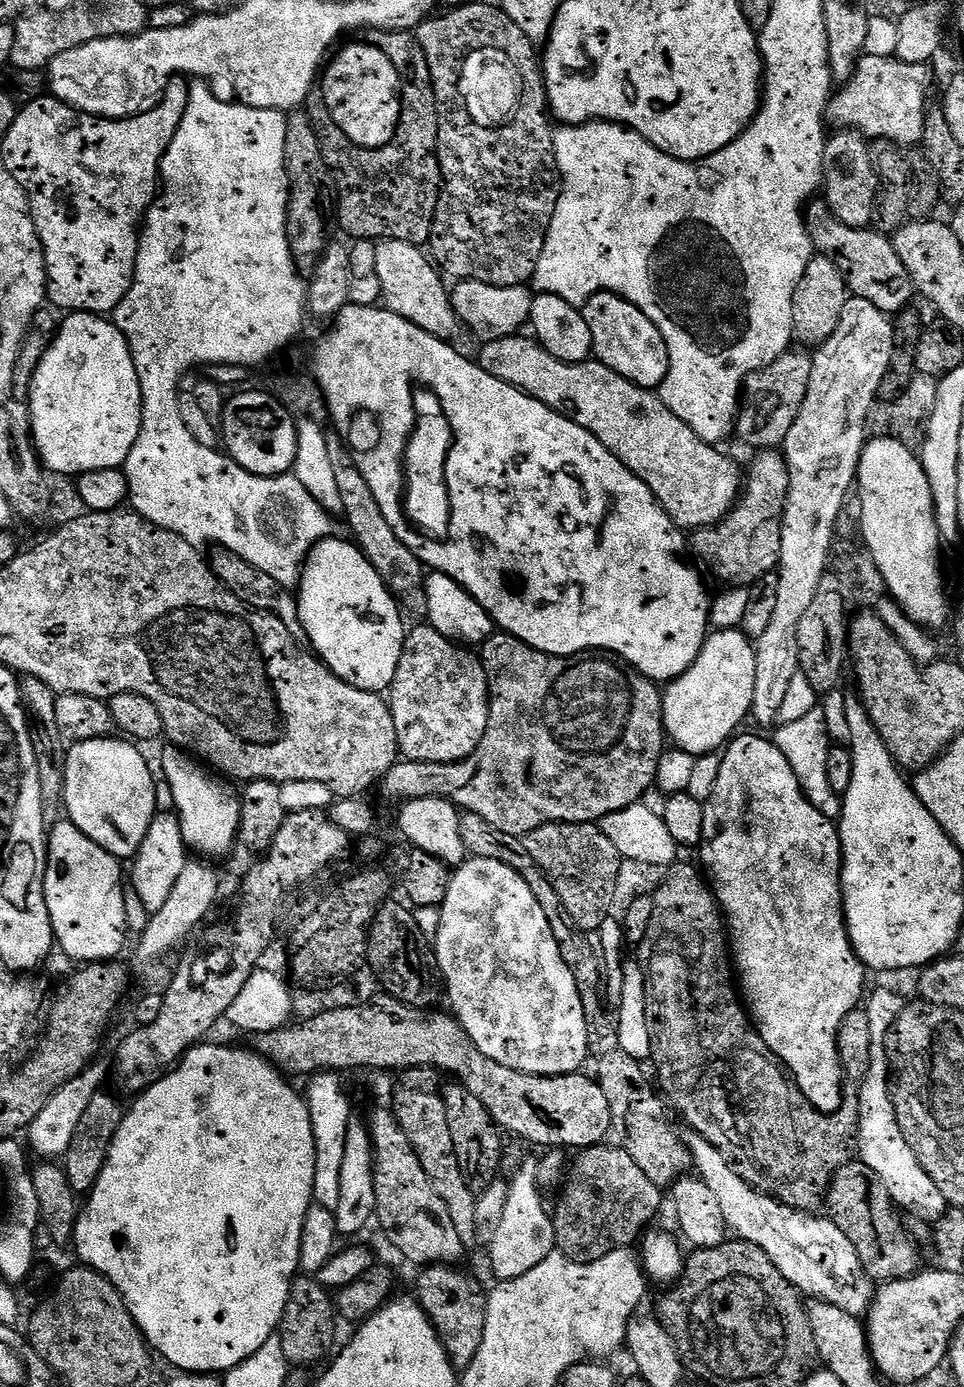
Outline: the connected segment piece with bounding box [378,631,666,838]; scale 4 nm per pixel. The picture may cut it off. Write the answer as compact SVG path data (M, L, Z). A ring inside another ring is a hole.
M497 631L489 640L484 641L478 657L484 664L488 679L489 720L486 722L486 732L478 742L477 749L465 760L452 763L401 759L380 781L379 791L384 791L390 799L398 800L397 802L440 796L464 812L473 812L478 814L478 818L486 818L486 822L491 822L496 829L502 830L505 834L514 834L521 838L538 830L538 826L547 824L596 824L618 810L626 810L631 804L641 803L644 792L655 785L658 762L666 751L664 698L657 681L647 680L635 668L612 658L588 660L592 658L551 656L501 631Z

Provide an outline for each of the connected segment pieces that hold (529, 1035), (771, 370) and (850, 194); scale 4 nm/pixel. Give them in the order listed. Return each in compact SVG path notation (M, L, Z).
M471 857L459 865L451 873L449 889L446 898L439 906L441 925L438 926L437 936L434 941L434 955L436 966L440 970L443 987L446 989L446 1000L452 1003L451 1015L466 1030L466 1034L486 1054L486 1058L494 1058L502 1066L510 1066L510 1070L518 1070L522 1074L535 1076L565 1076L571 1072L580 1072L583 1064L589 1063L588 1039L586 1038L586 1014L582 1010L582 998L578 994L576 976L570 974L570 966L566 966L562 958L562 950L558 942L554 942L554 930L550 930L550 922L546 918L546 910L538 906L538 898L530 891L530 886L510 866L502 862L494 862L490 858Z
M789 350L770 362L762 370L750 374L744 380L742 389L742 403L736 415L735 435L741 436L752 450L776 450L781 447L790 434L790 426L794 426L794 418L798 418L798 410L802 410L802 402L806 402L806 390L810 386L810 370L812 369L812 356L809 353Z
M840 130L835 135L833 140L831 137L827 141L824 150L823 199L827 200L839 222L850 227L867 228L872 223L878 191L878 169L873 149L868 149L869 141L860 132Z

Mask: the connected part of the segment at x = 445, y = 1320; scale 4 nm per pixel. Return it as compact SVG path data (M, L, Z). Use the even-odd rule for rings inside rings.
M451 1263L421 1267L414 1296L436 1325L436 1331L444 1341L444 1349L451 1358L452 1365L458 1370L463 1370L470 1366L470 1362L474 1362L475 1356L478 1355L478 1346L482 1346L488 1297L486 1288L483 1288L470 1273L463 1272L460 1268L462 1267L453 1266Z

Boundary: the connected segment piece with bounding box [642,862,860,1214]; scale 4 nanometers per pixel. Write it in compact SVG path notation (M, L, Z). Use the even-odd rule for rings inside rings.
M677 862L665 871L664 878L659 881L654 895L656 897L654 918L650 918L650 926L646 930L646 938L642 945L642 951L644 951L642 963L646 978L646 1022L652 1039L650 1060L651 1063L656 1063L657 1073L655 1072L655 1075L658 1077L659 1087L666 1093L667 1099L671 1101L674 1108L674 1103L676 1103L677 1110L688 1119L687 1127L702 1138L706 1138L706 1142L713 1144L725 1158L731 1161L736 1173L747 1184L751 1184L753 1188L769 1196L775 1196L786 1206L796 1208L800 1212L819 1213L825 1207L828 1187L832 1185L832 1179L836 1177L837 1170L853 1159L852 1144L854 1148L860 1131L860 1104L852 1104L852 1116L848 1116L848 1108L845 1108L844 1105L837 1112L831 1114L816 1111L798 1090L795 1082L790 1079L789 1073L785 1071L774 1053L768 1049L766 1042L762 1042L760 1033L756 1031L749 1013L742 1003L738 984L734 979L734 964L730 959L730 940L726 935L725 917L722 915L720 905L716 902L716 893L712 891L709 881L705 879L702 872L699 872L692 864Z

